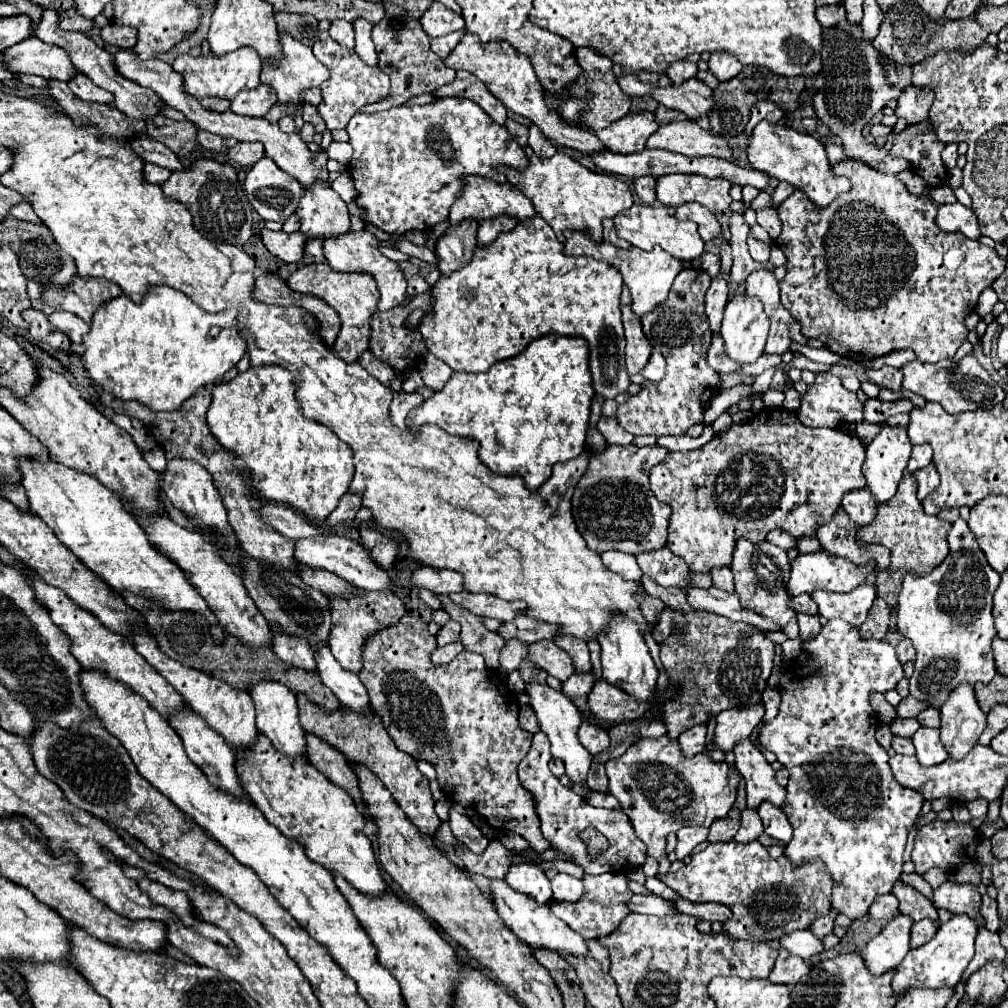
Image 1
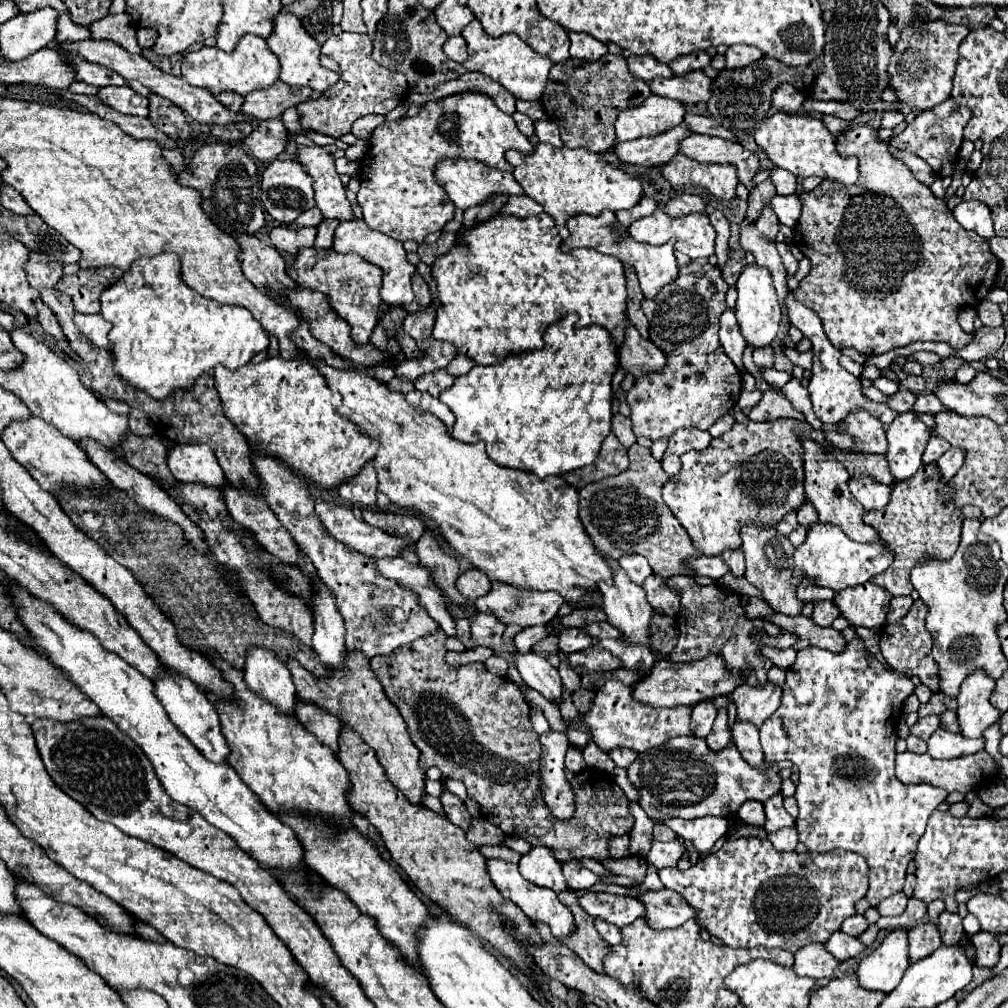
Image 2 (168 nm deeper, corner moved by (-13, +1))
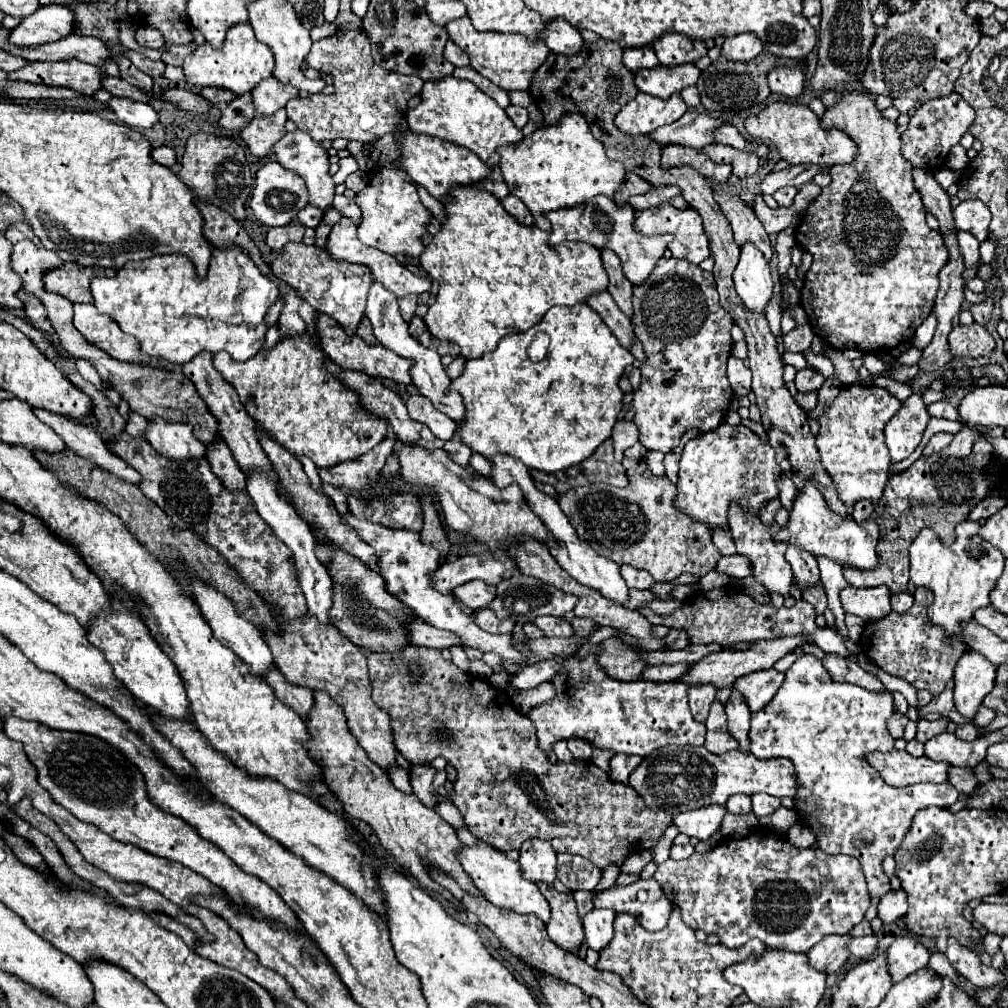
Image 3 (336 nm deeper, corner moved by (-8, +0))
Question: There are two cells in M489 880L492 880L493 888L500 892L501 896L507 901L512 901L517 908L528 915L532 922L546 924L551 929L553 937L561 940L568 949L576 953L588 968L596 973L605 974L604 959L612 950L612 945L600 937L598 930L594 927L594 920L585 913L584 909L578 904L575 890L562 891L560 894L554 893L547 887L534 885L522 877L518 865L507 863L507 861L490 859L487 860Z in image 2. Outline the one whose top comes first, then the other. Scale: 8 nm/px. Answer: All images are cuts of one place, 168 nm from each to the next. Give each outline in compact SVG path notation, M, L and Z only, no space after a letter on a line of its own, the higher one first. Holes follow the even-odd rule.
M487 860L487 868L493 888L496 888L497 892L500 892L501 896L505 897L507 901L512 901L517 908L521 909L521 912L530 917L532 922L546 924L551 929L552 936L558 940L564 940L565 937L570 937L570 935L576 933L577 927L573 913L567 905L558 900L557 893L554 893L552 889L530 883L522 877L518 865L507 863L507 861Z
M575 890L562 891L557 894L558 900L568 906L576 922L576 933L565 937L561 943L576 953L588 968L596 973L605 974L604 959L612 950L612 945L600 937L598 930L594 927L594 920L585 913L578 904Z

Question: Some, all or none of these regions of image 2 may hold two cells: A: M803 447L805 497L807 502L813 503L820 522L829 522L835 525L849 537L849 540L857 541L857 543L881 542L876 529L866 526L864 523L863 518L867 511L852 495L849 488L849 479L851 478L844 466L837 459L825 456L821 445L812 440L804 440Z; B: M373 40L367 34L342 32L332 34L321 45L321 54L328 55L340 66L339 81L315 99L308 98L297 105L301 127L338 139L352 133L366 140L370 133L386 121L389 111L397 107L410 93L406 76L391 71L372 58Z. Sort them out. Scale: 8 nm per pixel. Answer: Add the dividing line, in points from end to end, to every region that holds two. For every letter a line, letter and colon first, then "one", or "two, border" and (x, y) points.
A: one
B: two, border (384, 115), (382, 113), (363, 114), (351, 125), (351, 132)

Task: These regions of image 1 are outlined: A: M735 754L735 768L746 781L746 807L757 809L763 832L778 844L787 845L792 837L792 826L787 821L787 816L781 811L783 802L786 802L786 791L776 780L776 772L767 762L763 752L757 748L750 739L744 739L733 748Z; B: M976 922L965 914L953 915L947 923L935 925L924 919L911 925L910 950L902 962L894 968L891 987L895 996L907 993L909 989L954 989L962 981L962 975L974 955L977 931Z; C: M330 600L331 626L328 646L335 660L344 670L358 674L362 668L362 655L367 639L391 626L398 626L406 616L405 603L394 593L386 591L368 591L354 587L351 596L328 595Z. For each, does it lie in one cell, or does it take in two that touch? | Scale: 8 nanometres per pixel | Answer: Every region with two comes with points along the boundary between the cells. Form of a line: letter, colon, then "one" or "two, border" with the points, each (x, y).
A: two, border (757, 808), (763, 801), (767, 800), (780, 809)
B: two, border (938, 927), (924, 944), (910, 949)
C: one

